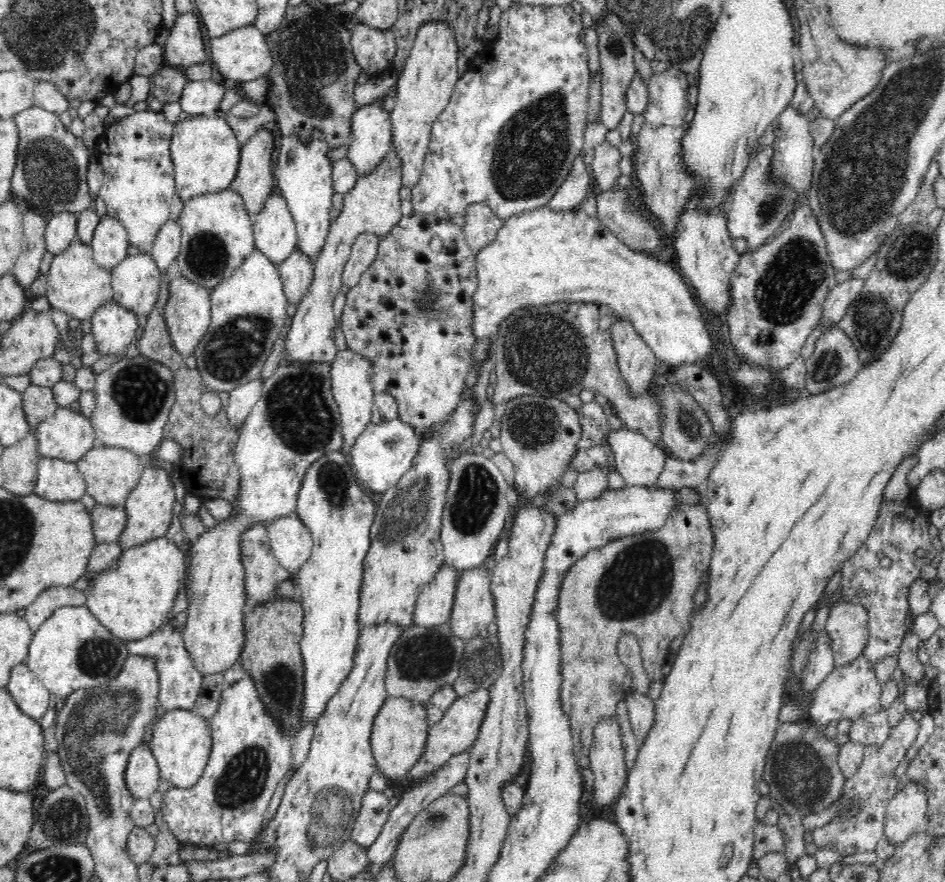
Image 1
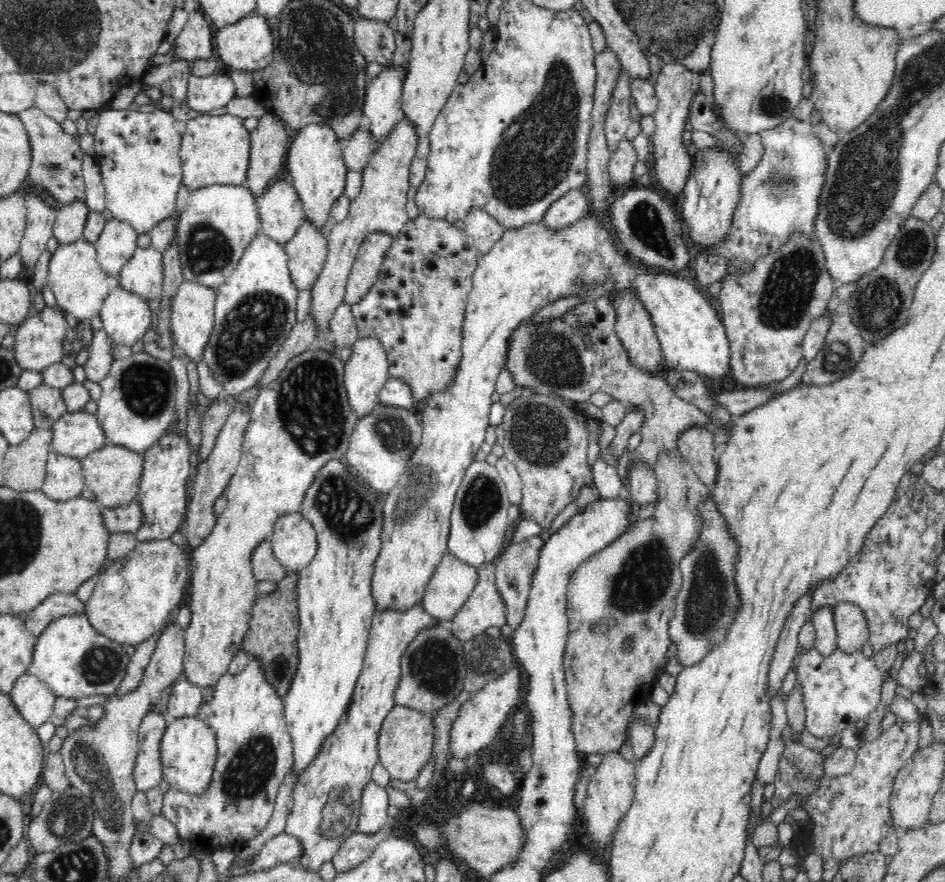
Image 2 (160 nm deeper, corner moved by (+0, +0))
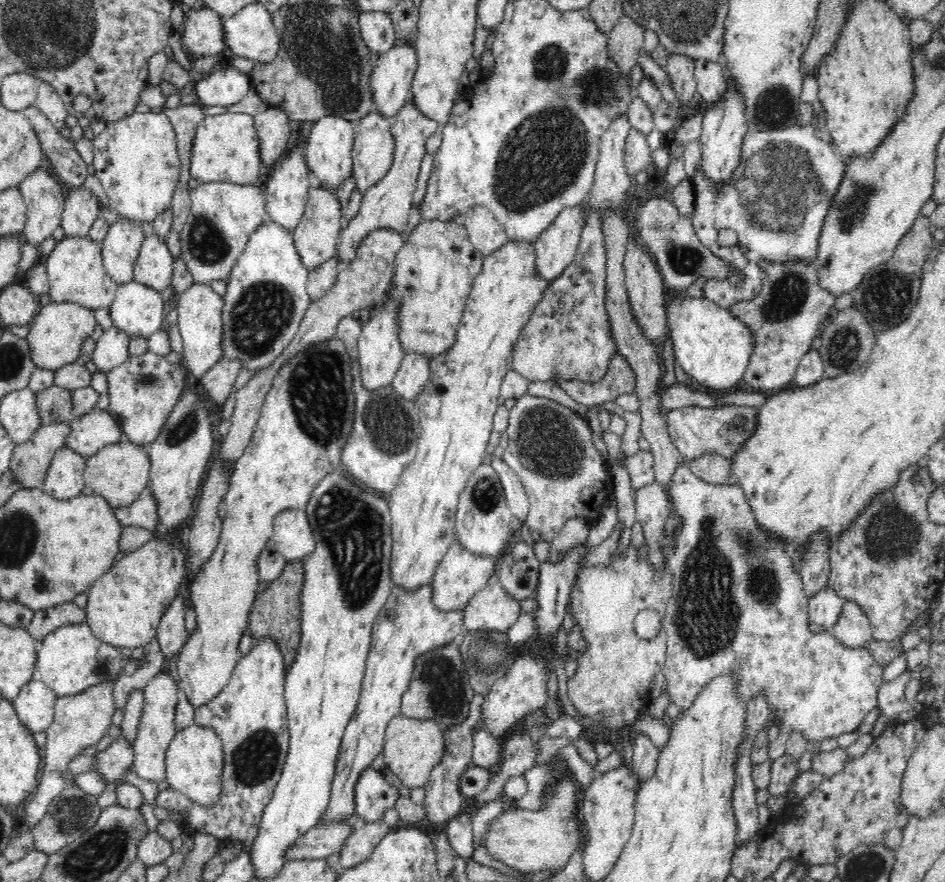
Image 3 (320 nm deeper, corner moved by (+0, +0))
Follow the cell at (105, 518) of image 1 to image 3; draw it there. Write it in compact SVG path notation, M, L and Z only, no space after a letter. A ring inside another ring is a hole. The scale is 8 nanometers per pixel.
M145 489L132 504L115 508L114 515L123 527L140 526L154 531L158 526L158 503L154 495Z

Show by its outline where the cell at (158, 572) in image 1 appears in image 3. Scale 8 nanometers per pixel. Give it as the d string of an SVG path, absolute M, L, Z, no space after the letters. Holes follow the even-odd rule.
M171 539L148 540L136 551L123 554L112 568L89 588L86 620L91 631L106 644L128 651L148 644L157 635L157 626L186 578L186 554Z

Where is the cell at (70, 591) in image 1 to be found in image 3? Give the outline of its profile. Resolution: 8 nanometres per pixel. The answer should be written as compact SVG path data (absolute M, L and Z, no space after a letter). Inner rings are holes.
M64 602L46 610L38 610L34 613L27 631L41 642L43 638L54 632L60 626L82 624L86 620L85 610L75 605L73 602Z

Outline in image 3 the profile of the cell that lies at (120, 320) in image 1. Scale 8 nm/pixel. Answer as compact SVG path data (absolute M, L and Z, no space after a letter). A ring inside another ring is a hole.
M128 282L117 288L110 306L113 326L132 337L149 338L165 325L164 298L140 282Z

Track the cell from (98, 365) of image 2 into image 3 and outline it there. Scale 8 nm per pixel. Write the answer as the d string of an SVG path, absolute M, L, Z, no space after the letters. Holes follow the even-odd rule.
M111 327L98 338L96 348L92 352L91 360L96 364L97 370L110 372L114 367L124 364L129 354L131 337L116 327Z

